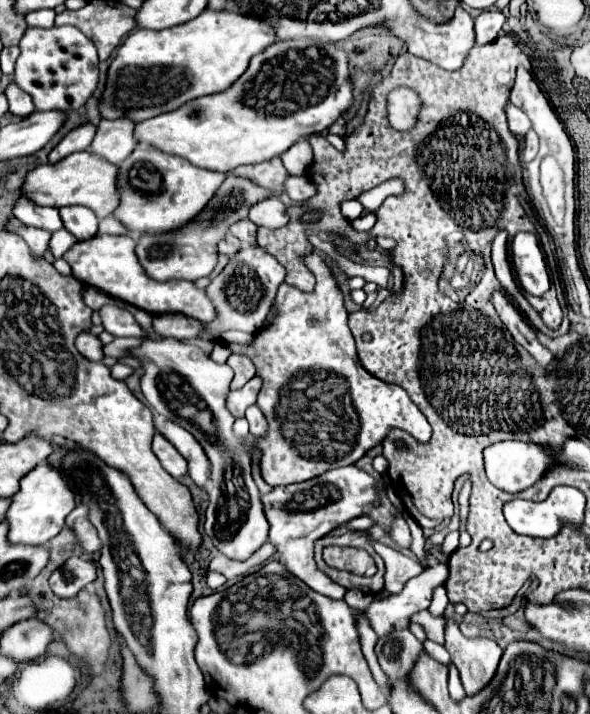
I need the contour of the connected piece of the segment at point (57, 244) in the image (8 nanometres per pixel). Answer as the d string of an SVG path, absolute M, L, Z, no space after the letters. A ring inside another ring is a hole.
M59 229L51 235L51 241L49 241L49 247L51 247L51 253L55 257L61 257L77 239L73 239L73 235L69 235L69 231L65 229Z

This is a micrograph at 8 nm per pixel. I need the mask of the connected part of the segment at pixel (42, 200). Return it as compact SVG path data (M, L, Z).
M87 151L67 155L59 163L45 163L37 165L25 175L25 183L21 187L21 197L33 201L35 205L47 205L47 207L65 207L71 203L61 201L83 201L79 205L89 207L99 219L113 213L113 207L117 207L117 167L109 161L91 155Z

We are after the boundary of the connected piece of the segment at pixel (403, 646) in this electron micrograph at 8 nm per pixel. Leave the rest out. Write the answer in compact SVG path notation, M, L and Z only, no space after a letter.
M401 629L393 635L385 635L375 645L379 665L385 671L385 675L393 681L409 673L409 667L413 667L421 649L423 643L417 641L417 637L409 629Z

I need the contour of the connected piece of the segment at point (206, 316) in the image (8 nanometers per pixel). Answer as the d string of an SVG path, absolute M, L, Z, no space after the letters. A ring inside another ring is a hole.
M95 235L85 241L77 241L65 255L63 259L71 265L73 277L79 281L93 285L115 299L121 299L129 305L135 305L139 309L149 311L151 315L161 315L161 313L185 313L191 317L197 317L201 321L213 321L213 305L209 303L207 295L203 289L197 289L191 281L165 281L157 283L149 279L141 265L137 263L135 255L135 239L129 235Z

